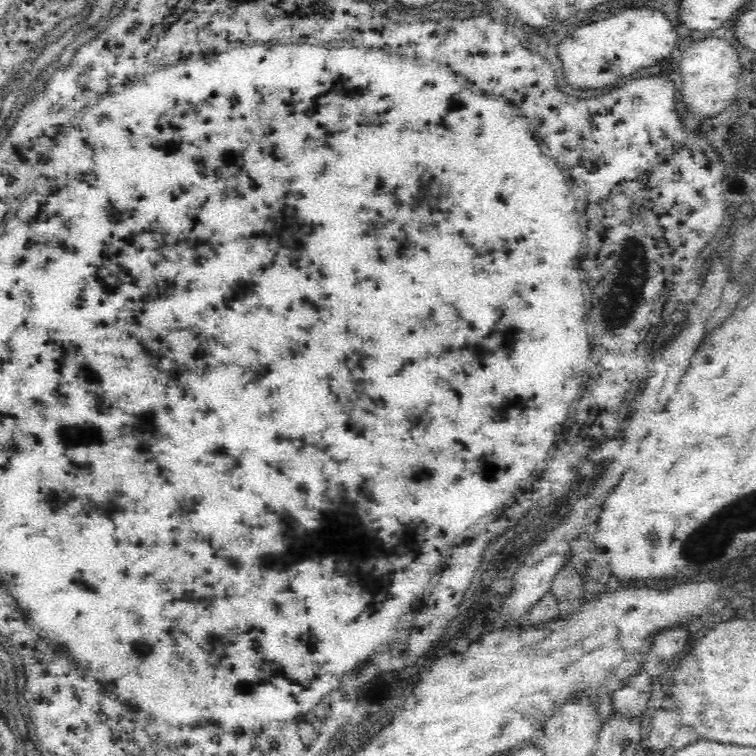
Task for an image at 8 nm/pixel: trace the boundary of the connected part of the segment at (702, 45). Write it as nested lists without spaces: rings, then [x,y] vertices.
[[[722,38],[698,40],[684,52],[681,60],[679,64],[682,64],[680,68],[682,68],[682,84],[684,84],[682,98],[694,114],[706,118],[706,116],[718,114],[720,110],[732,104],[738,90],[742,62],[740,62],[740,53],[730,42]]]

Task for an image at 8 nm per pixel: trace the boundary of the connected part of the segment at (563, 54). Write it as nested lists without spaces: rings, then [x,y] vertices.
[[[624,8],[616,14],[610,14],[608,18],[592,24],[584,24],[576,28],[570,36],[566,36],[560,44],[560,60],[564,62],[564,72],[570,84],[576,88],[598,88],[616,82],[622,74],[630,74],[632,70],[652,66],[658,60],[670,56],[674,44],[678,42],[678,30],[674,28],[672,20],[658,8]]]

